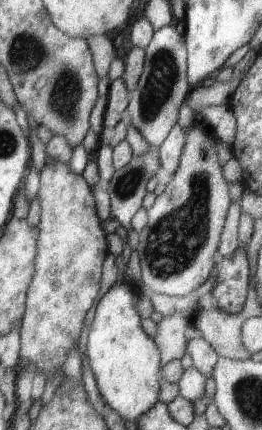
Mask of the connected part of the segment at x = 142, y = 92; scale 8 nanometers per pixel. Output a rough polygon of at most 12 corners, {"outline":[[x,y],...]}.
{"outline":[[185,34],[148,46],[126,116],[157,149],[190,92]]}

